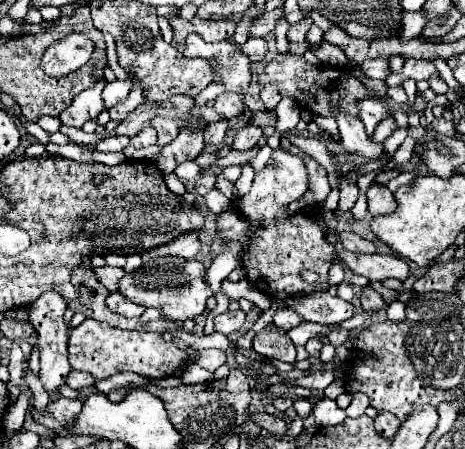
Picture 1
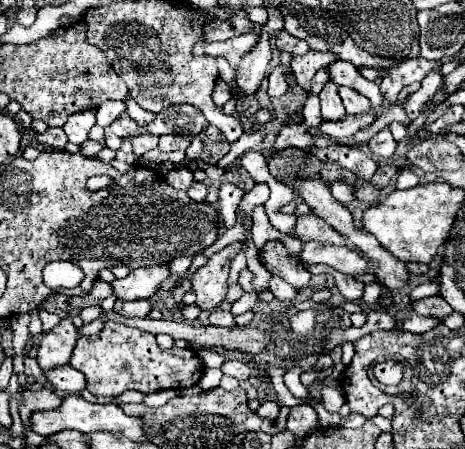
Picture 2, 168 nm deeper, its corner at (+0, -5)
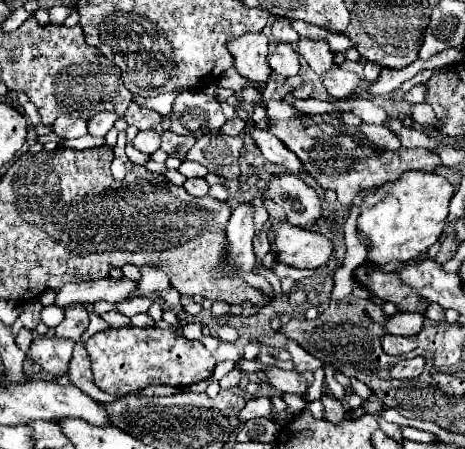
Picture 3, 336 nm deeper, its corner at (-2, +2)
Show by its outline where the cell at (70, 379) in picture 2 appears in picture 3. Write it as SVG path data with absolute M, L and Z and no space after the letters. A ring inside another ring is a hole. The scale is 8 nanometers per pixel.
M38 337L32 341L30 351L26 353L28 359L36 361L46 373L58 377L68 373L68 361L72 357L74 341L60 339L60 337Z

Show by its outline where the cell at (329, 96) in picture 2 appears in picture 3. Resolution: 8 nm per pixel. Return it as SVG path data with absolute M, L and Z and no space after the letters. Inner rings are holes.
M300 37L298 39L298 53L306 59L306 63L316 71L316 73L326 73L328 69L336 67L334 63L334 55L330 53L330 47L324 39L308 39L308 37Z

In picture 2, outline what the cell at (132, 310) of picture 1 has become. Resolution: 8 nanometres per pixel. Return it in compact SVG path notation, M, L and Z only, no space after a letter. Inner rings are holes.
M116 300L114 312L126 316L126 318L146 318L152 310L150 300Z

